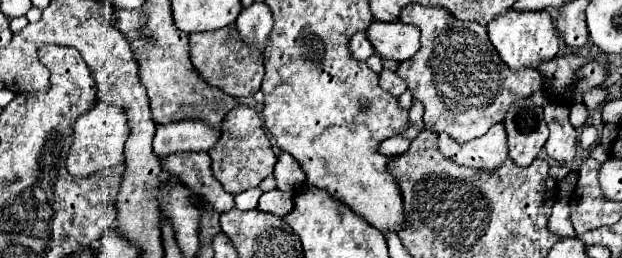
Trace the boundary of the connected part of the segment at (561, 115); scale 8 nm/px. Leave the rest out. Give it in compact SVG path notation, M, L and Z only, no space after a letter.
M556 103L544 105L544 119L550 129L550 137L544 145L546 153L560 163L572 161L576 155L578 137L576 129L568 121L568 107L556 107Z

